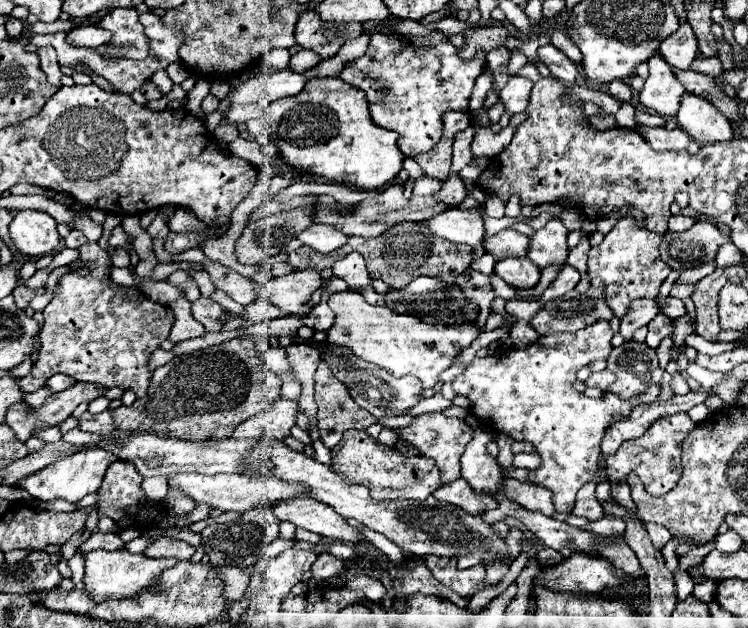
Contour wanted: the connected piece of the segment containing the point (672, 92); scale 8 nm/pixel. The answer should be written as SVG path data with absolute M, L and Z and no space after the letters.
M654 52L648 58L648 66L650 66L650 74L640 92L642 106L656 110L664 118L676 116L680 96L684 94L686 88L682 86L682 82L676 78L672 68L666 64L666 60L658 52Z

